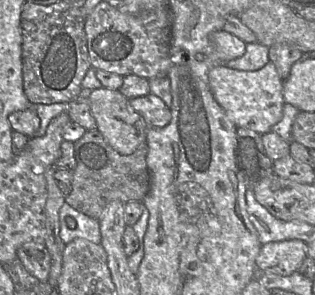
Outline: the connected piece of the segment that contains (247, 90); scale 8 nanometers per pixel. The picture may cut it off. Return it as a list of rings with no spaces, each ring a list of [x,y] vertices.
[[[271,61],[256,71],[236,70],[218,64],[209,71],[208,79],[214,98],[237,128],[248,128],[263,135],[282,119],[284,80]]]

